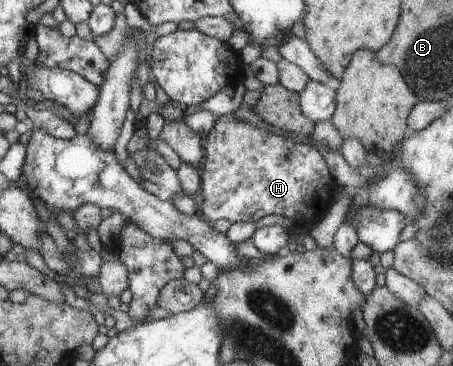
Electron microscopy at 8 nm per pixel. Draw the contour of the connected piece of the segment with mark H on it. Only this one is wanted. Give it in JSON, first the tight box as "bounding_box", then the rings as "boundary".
{"bounding_box":[197,114,336,228],"boundary":[[[230,114],[217,117],[216,124],[206,136],[204,150],[206,155],[203,158],[204,170],[197,212],[210,224],[220,218],[227,218],[231,223],[256,223],[264,216],[278,214],[291,218],[295,225],[310,228],[326,216],[336,182],[324,155],[314,145],[251,125]]]}

